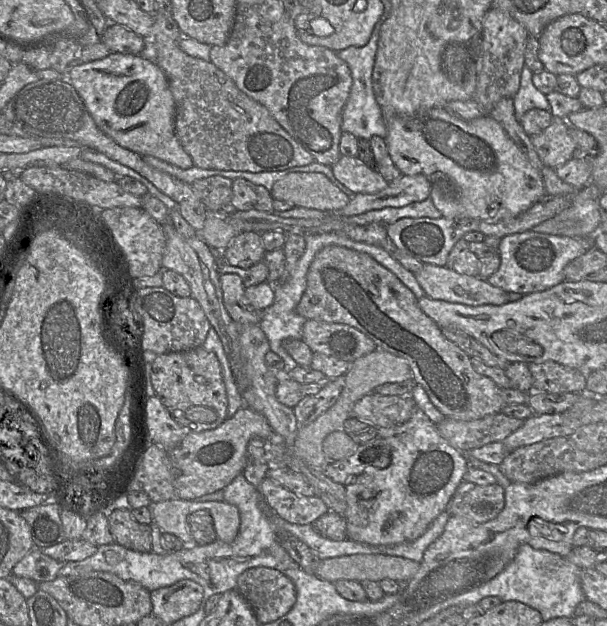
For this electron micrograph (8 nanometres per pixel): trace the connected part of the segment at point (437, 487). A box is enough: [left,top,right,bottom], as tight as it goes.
[345,407,469,546]

